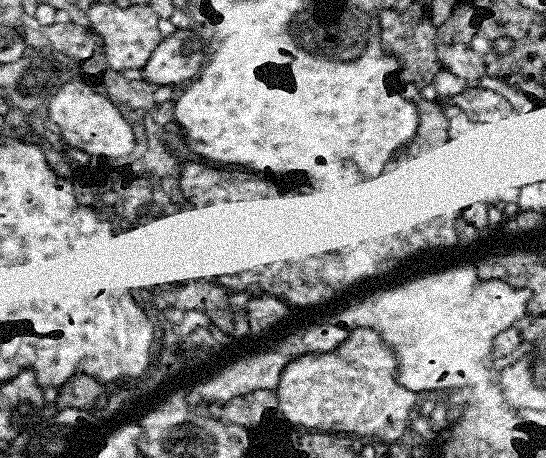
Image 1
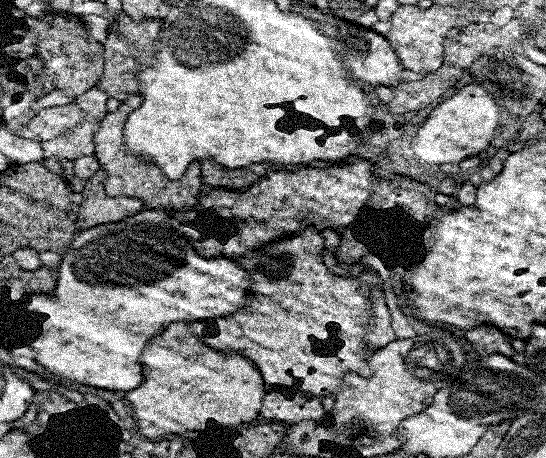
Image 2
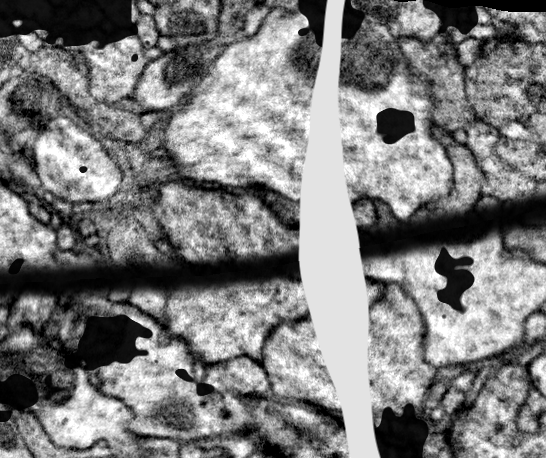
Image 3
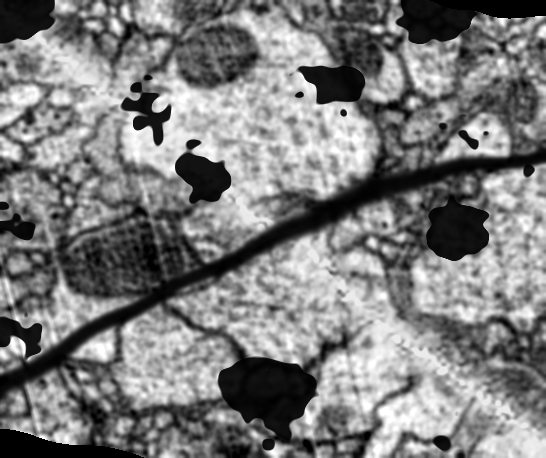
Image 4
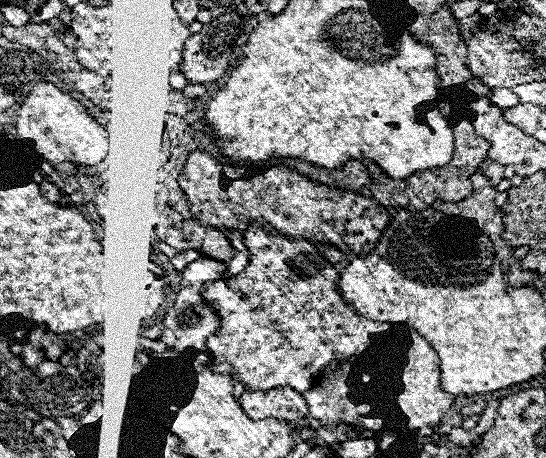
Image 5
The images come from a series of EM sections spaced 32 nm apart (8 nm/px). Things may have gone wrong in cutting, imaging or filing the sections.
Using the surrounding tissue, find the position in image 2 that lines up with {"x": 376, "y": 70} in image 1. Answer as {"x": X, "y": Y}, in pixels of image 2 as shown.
{"x": 166, "y": 79}

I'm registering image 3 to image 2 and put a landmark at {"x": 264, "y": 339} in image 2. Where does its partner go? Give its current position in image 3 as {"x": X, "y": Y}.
{"x": 256, "y": 303}

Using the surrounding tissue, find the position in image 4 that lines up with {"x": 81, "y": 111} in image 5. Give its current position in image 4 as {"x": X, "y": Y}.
{"x": 451, "y": 140}

